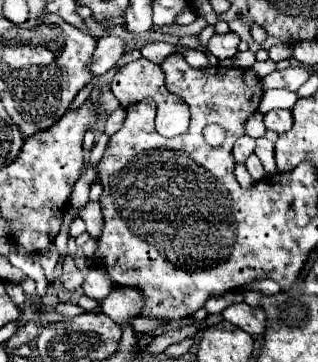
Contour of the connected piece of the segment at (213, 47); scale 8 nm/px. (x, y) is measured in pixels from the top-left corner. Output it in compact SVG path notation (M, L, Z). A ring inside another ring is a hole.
M229 31L225 35L213 33L213 37L207 43L207 49L217 57L217 59L225 59L225 57L233 57L237 53L237 45L239 45L239 35Z

